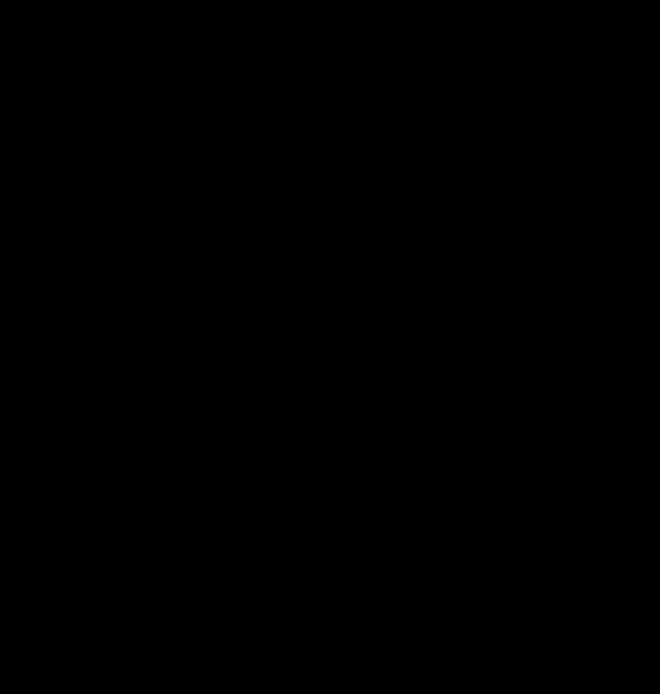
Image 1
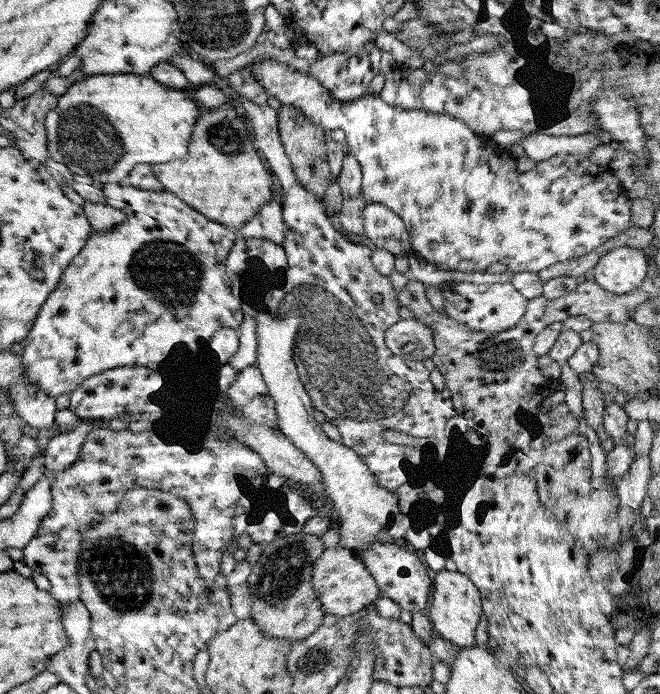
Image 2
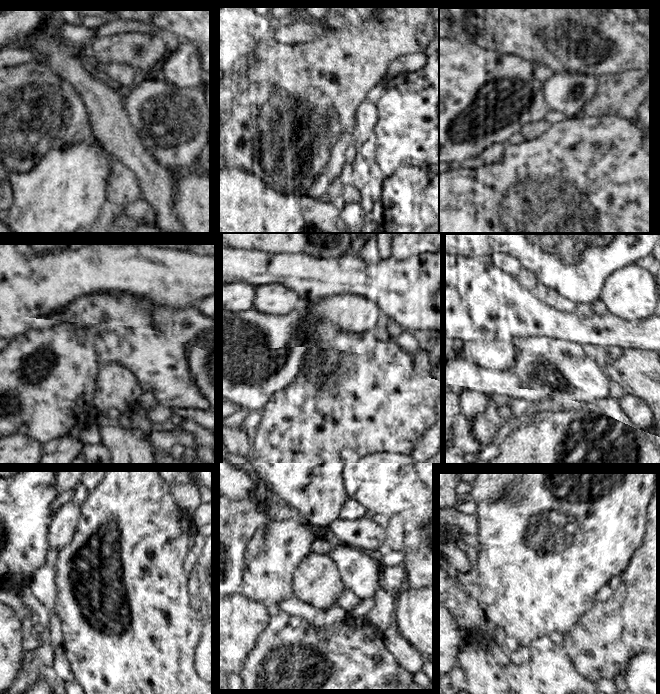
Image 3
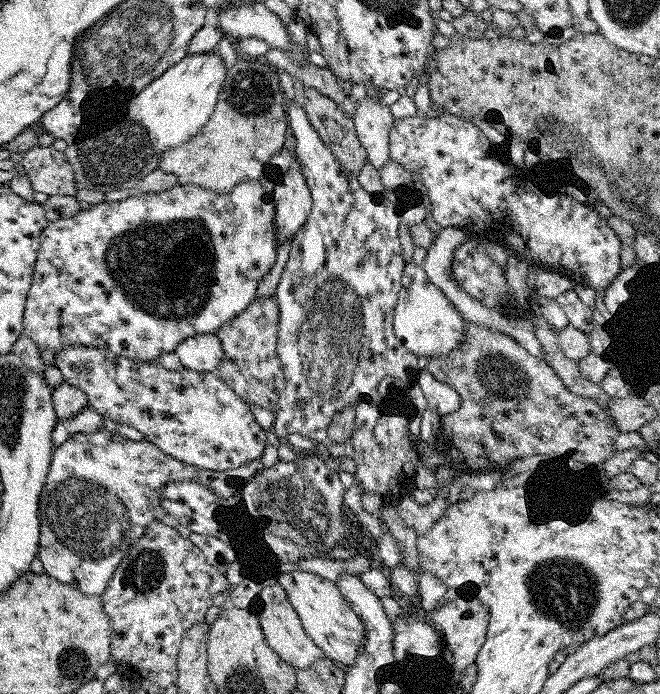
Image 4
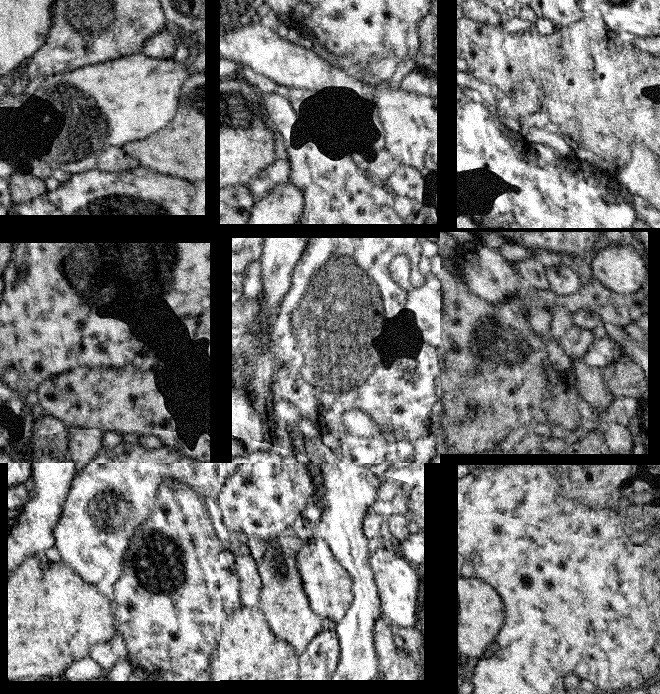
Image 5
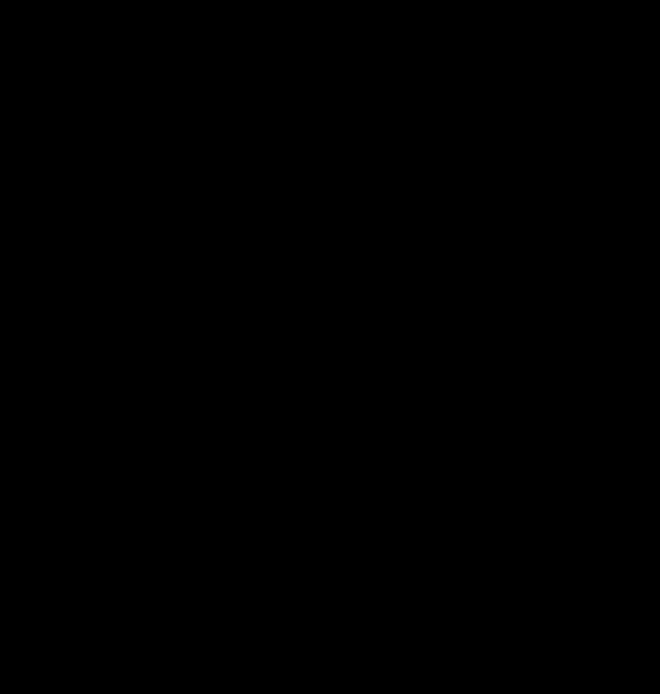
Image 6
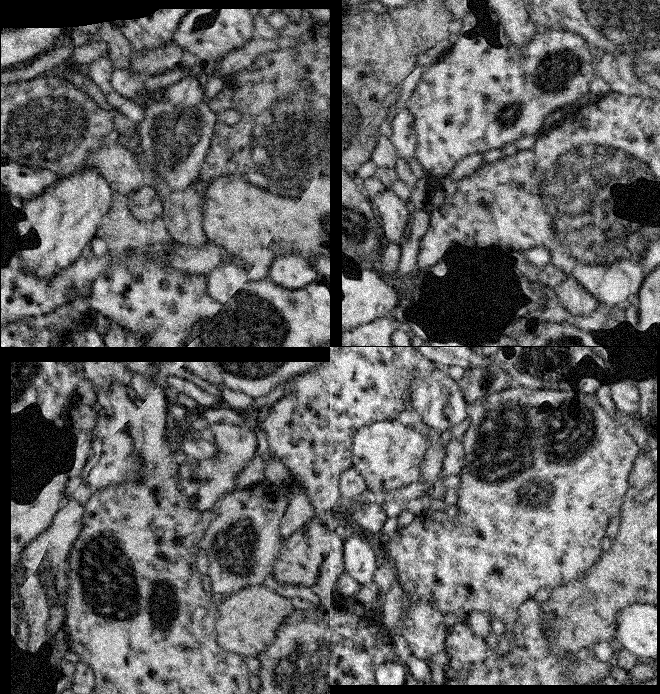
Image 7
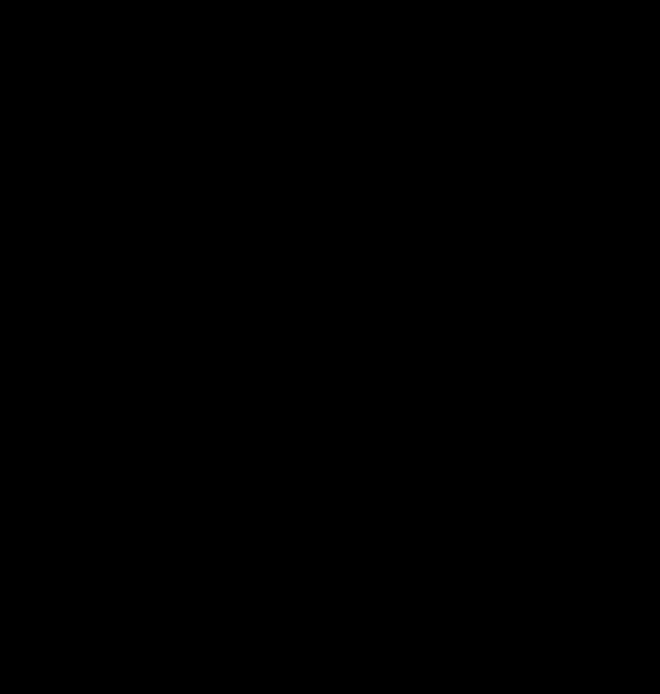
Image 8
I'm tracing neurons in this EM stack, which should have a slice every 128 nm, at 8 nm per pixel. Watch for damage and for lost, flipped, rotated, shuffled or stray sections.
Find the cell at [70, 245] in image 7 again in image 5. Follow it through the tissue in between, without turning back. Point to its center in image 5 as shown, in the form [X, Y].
[76, 114]

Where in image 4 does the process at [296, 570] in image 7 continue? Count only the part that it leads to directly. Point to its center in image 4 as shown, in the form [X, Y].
[287, 638]

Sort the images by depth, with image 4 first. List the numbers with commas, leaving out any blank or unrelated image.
4, 5, 2, 3, 7

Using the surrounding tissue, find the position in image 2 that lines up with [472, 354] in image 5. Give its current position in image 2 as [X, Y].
[483, 370]

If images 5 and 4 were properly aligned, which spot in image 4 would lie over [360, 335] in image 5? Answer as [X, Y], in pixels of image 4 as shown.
[349, 349]

